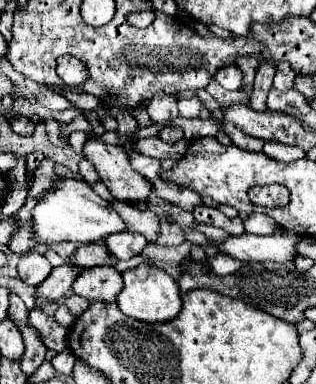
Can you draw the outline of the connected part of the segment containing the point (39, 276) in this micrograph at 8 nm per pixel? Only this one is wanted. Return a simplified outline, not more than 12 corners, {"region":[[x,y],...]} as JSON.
{"region":[[38,251],[20,257],[18,275],[38,287],[50,275],[48,259]]}

